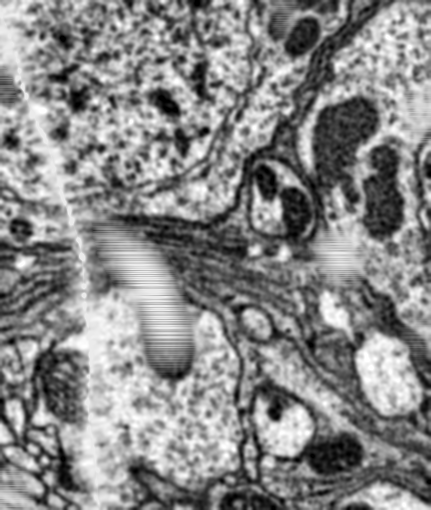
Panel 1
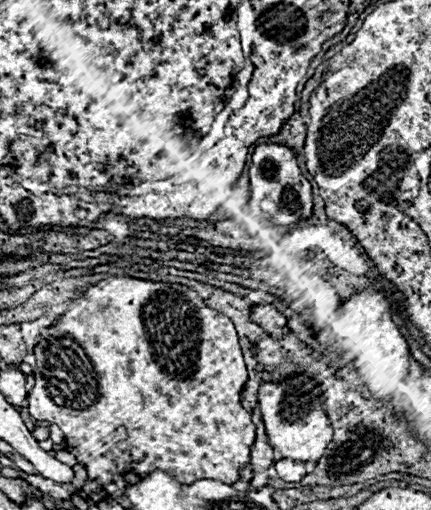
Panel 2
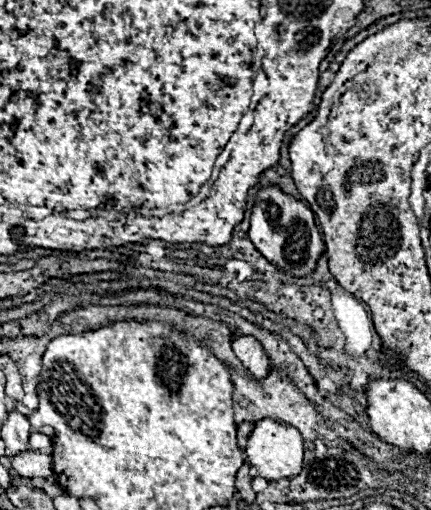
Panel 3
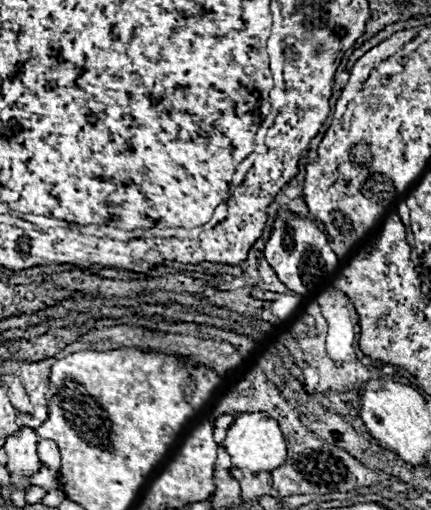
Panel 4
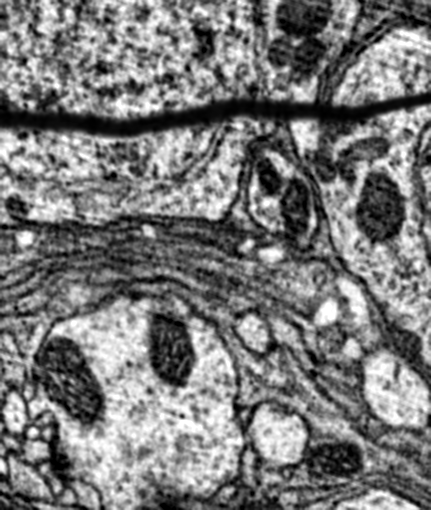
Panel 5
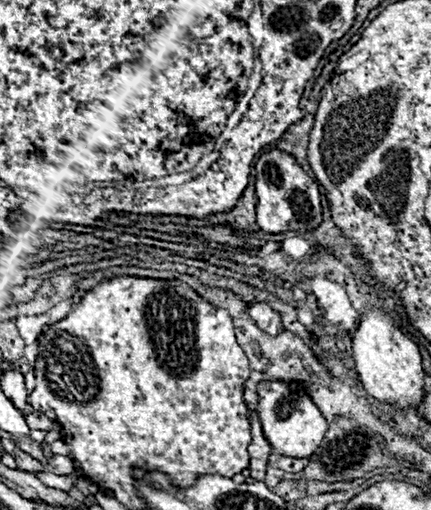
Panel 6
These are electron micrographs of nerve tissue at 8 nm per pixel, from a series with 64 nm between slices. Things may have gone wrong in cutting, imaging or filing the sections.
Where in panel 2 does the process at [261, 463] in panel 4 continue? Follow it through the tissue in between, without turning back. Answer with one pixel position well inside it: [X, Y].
[297, 425]

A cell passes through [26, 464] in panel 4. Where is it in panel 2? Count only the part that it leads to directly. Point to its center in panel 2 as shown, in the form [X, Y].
[11, 382]

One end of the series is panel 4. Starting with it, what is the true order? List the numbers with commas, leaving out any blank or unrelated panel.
4, 3, 5, 1, 6, 2

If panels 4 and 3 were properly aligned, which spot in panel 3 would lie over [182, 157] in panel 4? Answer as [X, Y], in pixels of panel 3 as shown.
[169, 146]

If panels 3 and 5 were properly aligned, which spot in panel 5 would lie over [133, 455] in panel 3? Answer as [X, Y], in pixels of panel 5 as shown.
[133, 447]

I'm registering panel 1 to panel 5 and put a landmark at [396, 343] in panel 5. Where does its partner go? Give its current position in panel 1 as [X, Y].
[395, 345]

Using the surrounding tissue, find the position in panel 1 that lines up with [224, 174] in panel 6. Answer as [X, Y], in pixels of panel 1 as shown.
[219, 170]

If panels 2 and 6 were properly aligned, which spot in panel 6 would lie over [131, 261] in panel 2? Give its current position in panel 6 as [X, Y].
[130, 252]

